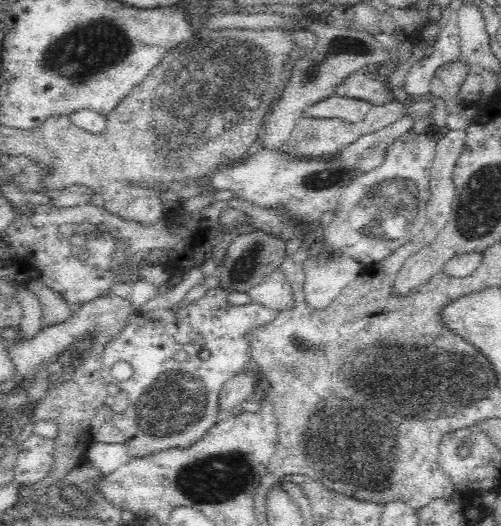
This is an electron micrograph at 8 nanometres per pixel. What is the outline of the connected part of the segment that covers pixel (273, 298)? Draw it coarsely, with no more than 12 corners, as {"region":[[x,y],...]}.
{"region":[[280,268],[250,288],[252,303],[281,311],[294,306],[292,286]]}

